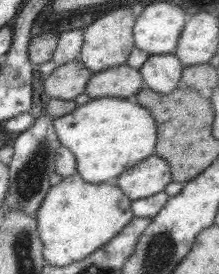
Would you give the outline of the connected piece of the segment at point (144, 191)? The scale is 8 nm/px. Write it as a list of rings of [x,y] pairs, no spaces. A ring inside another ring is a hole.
[[[145,157],[142,161],[126,168],[113,182],[131,201],[162,192],[171,181],[170,166],[160,157]]]

